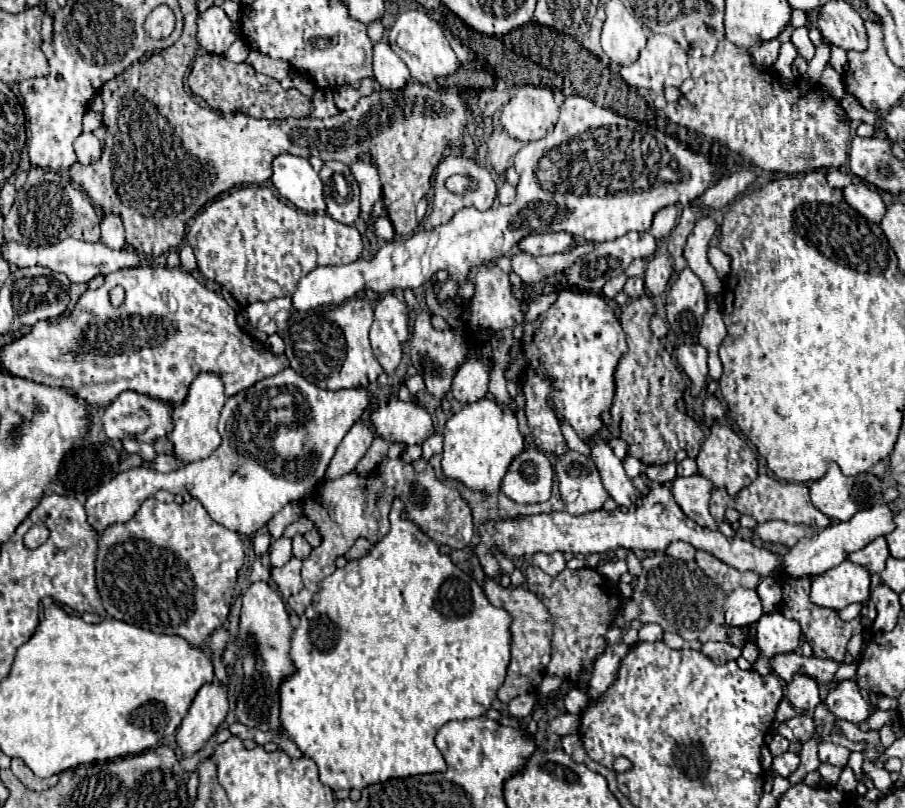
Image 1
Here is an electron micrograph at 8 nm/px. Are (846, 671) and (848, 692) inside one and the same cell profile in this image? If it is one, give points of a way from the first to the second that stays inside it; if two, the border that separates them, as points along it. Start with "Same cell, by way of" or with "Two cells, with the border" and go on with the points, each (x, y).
Two cells, with the border (828, 688), (834, 688), (839, 680), (855, 679)

